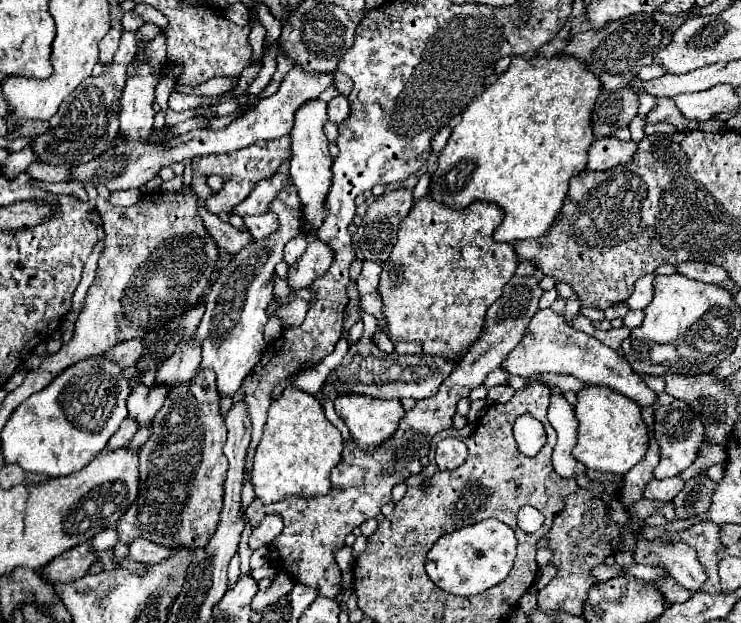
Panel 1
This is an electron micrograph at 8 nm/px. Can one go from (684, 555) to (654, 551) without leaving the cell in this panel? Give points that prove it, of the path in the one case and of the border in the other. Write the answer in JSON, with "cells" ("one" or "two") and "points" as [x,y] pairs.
{"cells":"one","points":[[669,555]]}

